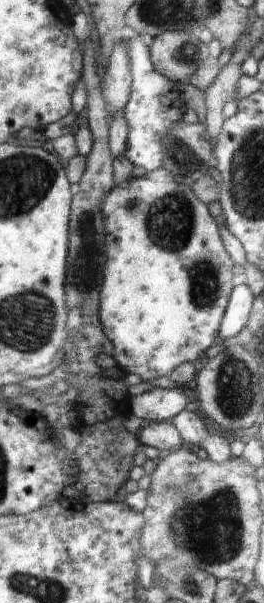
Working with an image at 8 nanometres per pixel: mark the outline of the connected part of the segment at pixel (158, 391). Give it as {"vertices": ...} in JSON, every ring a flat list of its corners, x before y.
{"vertices":[[155,388,131,398,134,415,145,422,171,420,185,409,184,388]]}

